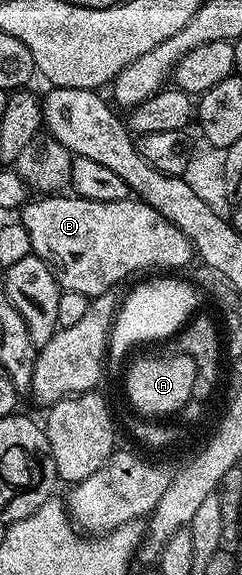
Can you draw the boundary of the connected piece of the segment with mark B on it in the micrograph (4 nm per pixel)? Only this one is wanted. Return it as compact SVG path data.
M54 193L44 197L33 197L28 200L20 208L19 222L25 226L28 235L31 236L31 249L33 254L38 255L57 276L57 283L61 286L62 291L74 291L75 293L83 293L87 296L102 295L108 291L114 290L124 281L128 275L133 275L136 271L149 271L152 267L181 267L185 263L185 259L181 255L190 254L191 248L189 240L184 237L178 237L179 232L176 227L171 225L171 221L167 221L167 217L163 217L155 209L151 209L151 205L147 205L141 199L130 197L128 199L120 199L119 201L95 201L94 199L82 199L73 193Z

